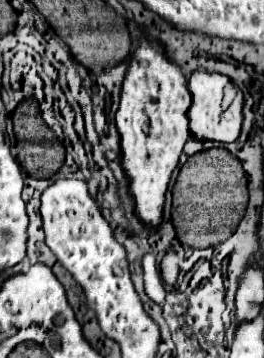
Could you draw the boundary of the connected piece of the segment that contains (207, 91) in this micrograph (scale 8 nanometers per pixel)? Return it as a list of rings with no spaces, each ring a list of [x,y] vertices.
[[[194,71],[194,75],[190,75],[188,85],[192,93],[192,107],[188,111],[192,135],[196,139],[210,139],[224,143],[238,139],[244,121],[242,89],[238,89],[234,81],[230,81],[226,75],[218,75],[216,71]]]

